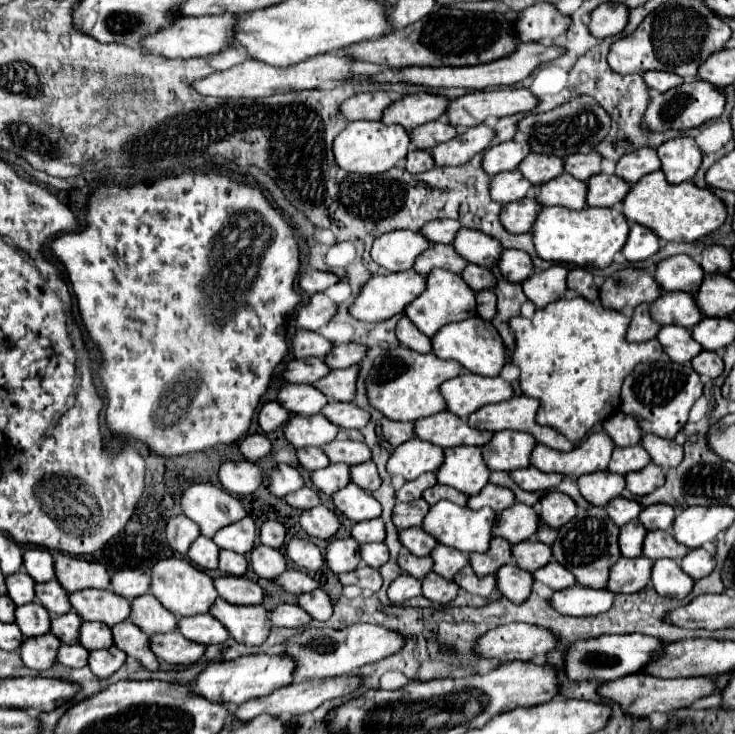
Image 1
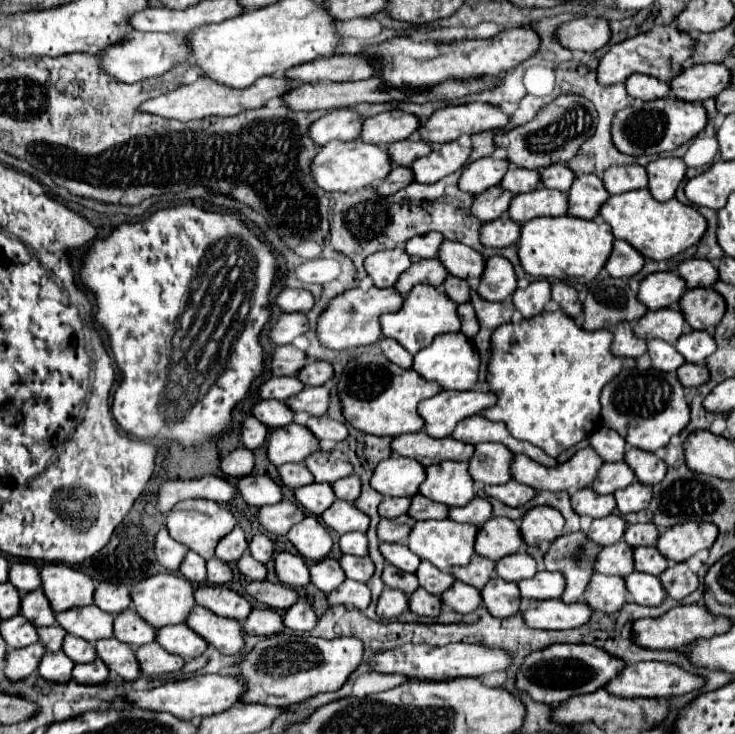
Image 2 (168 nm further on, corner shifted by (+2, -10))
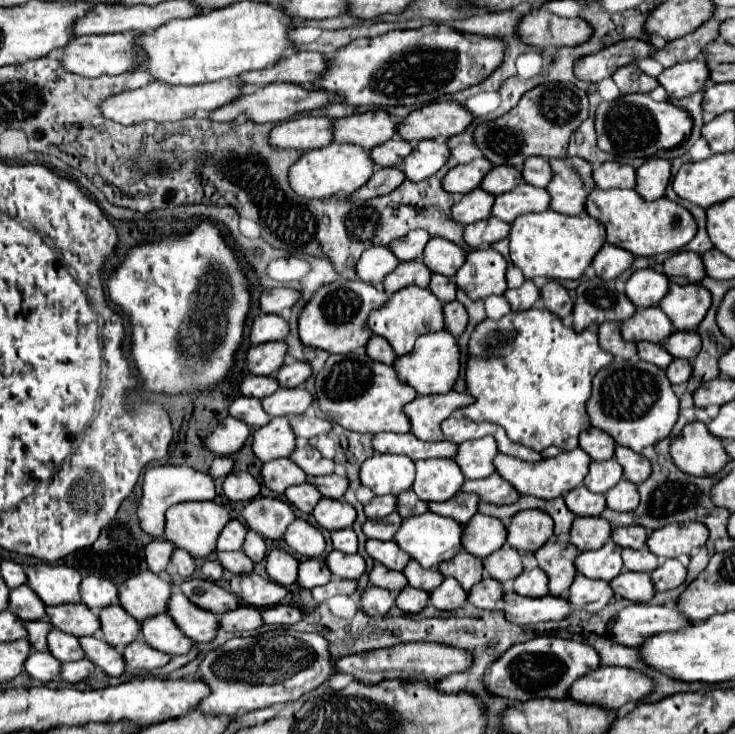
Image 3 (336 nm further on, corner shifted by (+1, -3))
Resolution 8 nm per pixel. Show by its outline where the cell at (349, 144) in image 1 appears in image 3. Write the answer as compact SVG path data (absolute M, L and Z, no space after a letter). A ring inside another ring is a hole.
M329 144L325 148L307 150L289 170L289 182L291 188L297 190L297 194L305 198L327 198L331 194L337 194L339 190L353 194L357 188L361 188L375 170L375 162L369 156L369 150L361 148L359 144Z

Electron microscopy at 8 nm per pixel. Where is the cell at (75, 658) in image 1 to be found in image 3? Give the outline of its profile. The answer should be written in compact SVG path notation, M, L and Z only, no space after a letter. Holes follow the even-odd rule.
M31 652L27 662L25 662L25 670L31 678L39 680L39 682L51 682L55 678L59 678L61 674L61 662L51 654L51 652Z

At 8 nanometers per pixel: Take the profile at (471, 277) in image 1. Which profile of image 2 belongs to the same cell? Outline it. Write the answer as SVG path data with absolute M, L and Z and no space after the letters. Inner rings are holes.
M450 275L450 279L444 281L444 293L454 301L454 303L466 303L470 299L470 289L464 279L456 279Z

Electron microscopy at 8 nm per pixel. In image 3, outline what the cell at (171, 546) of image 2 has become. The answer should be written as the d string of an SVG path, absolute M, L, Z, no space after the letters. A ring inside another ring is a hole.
M155 538L149 542L149 546L145 548L145 558L149 564L151 572L163 572L171 560L175 546L167 540L167 538Z

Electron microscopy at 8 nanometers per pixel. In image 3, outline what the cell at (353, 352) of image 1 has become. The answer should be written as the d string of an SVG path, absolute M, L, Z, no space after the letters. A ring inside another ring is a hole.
M297 360L297 362L291 362L291 364L285 364L279 372L277 372L277 380L279 380L279 386L283 388L295 388L295 386L301 386L307 382L307 378L313 374L313 366L305 360Z

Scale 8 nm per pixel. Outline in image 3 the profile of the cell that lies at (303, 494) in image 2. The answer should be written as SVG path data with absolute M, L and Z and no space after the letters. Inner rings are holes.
M303 482L303 484L297 484L297 486L289 486L287 490L285 490L285 496L287 496L287 500L295 506L295 508L299 508L299 510L303 510L303 512L313 512L313 508L315 508L315 504L323 498L323 494L317 490L317 486L315 484L311 484L311 482Z

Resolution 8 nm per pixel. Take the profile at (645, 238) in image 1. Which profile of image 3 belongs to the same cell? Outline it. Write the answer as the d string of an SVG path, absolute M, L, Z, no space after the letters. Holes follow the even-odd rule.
M605 244L599 250L599 254L595 256L591 266L597 270L597 276L601 276L603 280L613 280L621 272L631 268L633 260L635 260L635 256L625 252L625 248L617 248L613 244Z

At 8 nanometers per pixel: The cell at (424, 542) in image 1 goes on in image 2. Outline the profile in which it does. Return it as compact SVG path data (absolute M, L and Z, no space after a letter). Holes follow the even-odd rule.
M380 543L380 553L382 557L394 565L396 569L404 571L404 573L414 573L416 567L420 565L418 555L414 555L406 545L402 543Z

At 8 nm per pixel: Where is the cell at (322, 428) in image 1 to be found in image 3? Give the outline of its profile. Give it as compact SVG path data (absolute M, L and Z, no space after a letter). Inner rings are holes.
M287 416L273 418L267 426L253 432L253 452L261 462L291 456L295 450L295 436Z

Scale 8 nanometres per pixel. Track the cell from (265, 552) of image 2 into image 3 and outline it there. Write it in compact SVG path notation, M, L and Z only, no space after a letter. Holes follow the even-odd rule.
M249 530L247 538L245 538L245 544L243 544L243 552L247 552L247 556L253 558L253 562L261 562L265 558L265 554L267 554L265 540L257 532Z

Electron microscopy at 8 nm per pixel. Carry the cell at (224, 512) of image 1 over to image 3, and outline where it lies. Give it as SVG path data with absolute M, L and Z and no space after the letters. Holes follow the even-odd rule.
M179 502L167 510L165 538L171 540L177 548L185 548L195 558L205 558L215 552L215 542L221 530L229 524L229 512L215 502Z

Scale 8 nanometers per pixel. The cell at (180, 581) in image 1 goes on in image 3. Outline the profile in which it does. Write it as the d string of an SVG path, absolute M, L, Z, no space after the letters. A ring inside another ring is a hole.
M147 570L131 576L119 586L119 602L135 620L141 622L167 612L171 586L171 580Z

